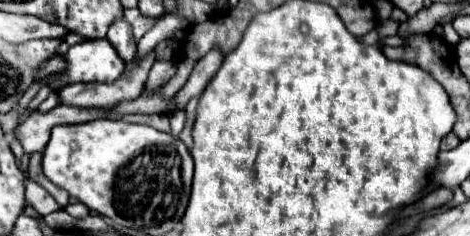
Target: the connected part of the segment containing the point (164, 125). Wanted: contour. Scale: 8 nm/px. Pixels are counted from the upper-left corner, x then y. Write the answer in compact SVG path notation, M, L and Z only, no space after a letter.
M124 115L124 121L132 121L132 123L144 123L144 125L152 125L158 131L168 133L170 131L170 123L168 123L168 115Z

